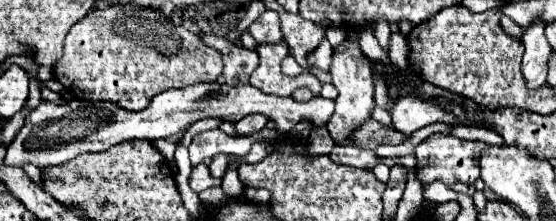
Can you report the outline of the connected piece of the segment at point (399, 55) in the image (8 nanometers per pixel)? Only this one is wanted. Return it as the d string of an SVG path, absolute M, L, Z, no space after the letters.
M392 33L390 37L390 61L394 65L400 65L400 69L408 67L408 43L402 33Z

